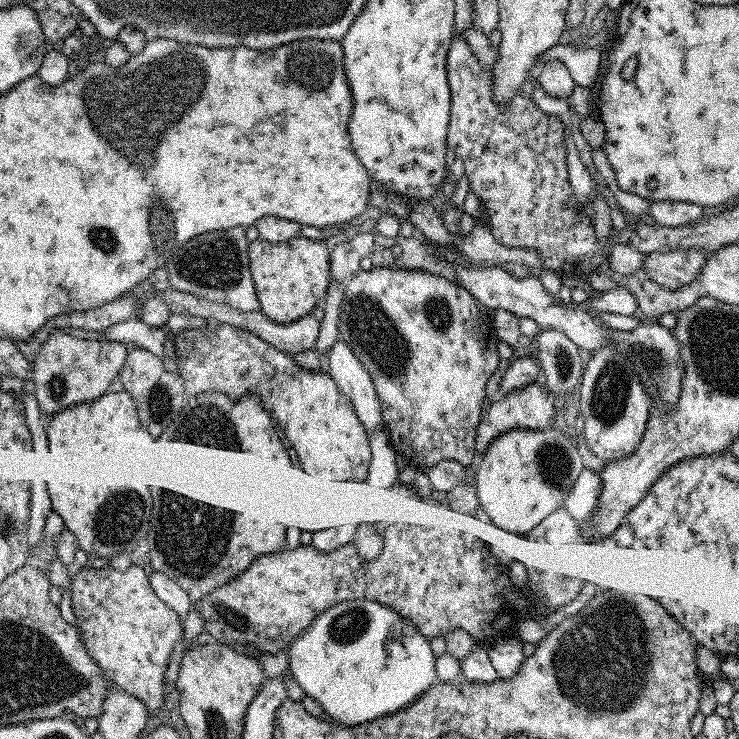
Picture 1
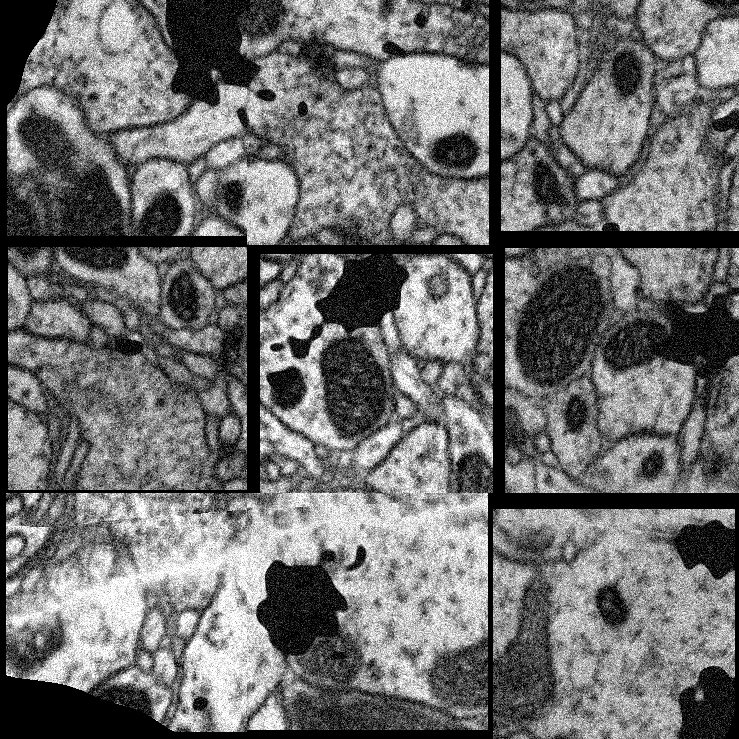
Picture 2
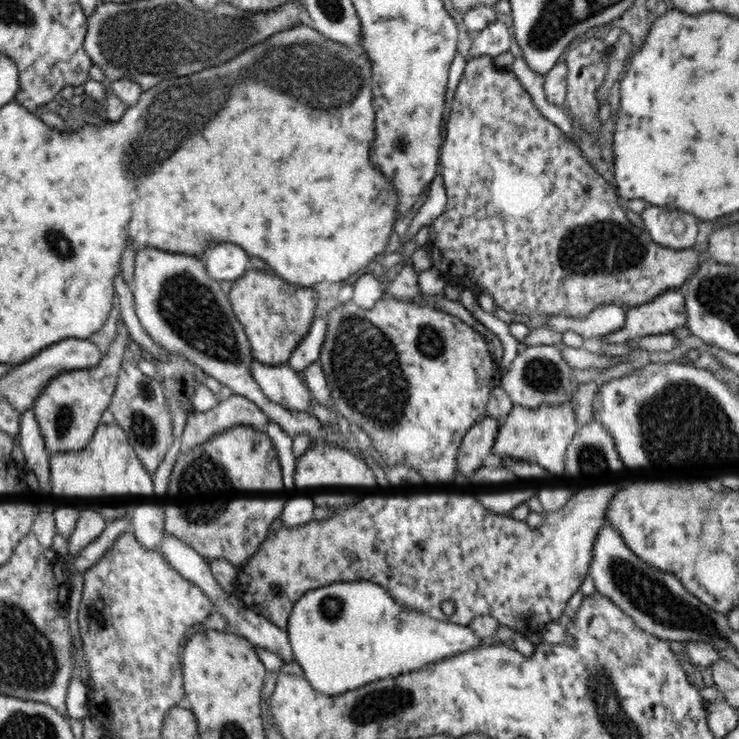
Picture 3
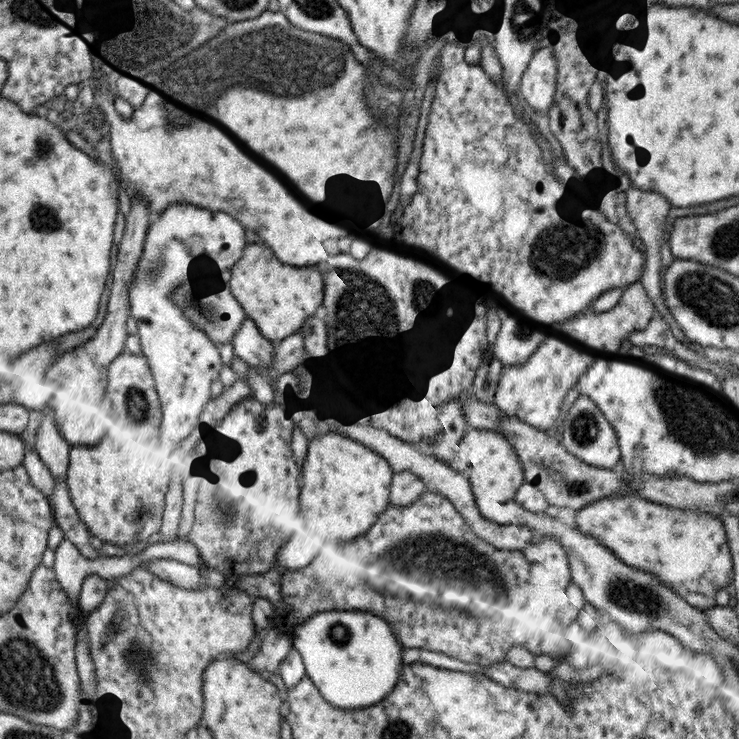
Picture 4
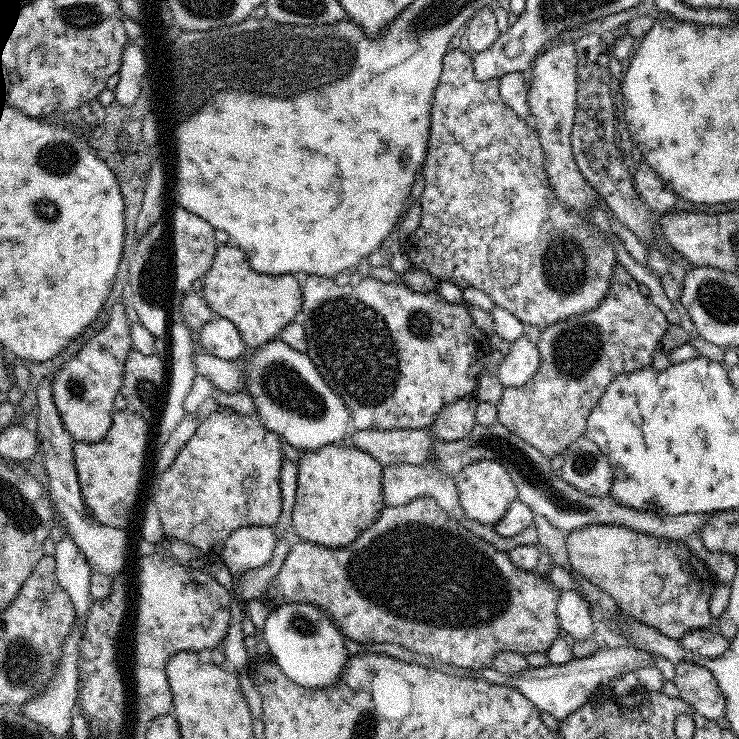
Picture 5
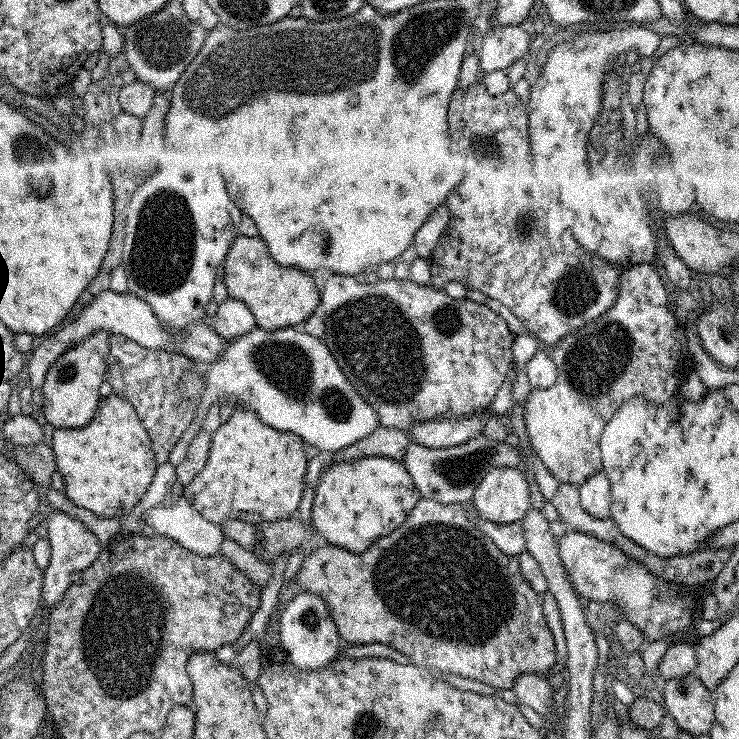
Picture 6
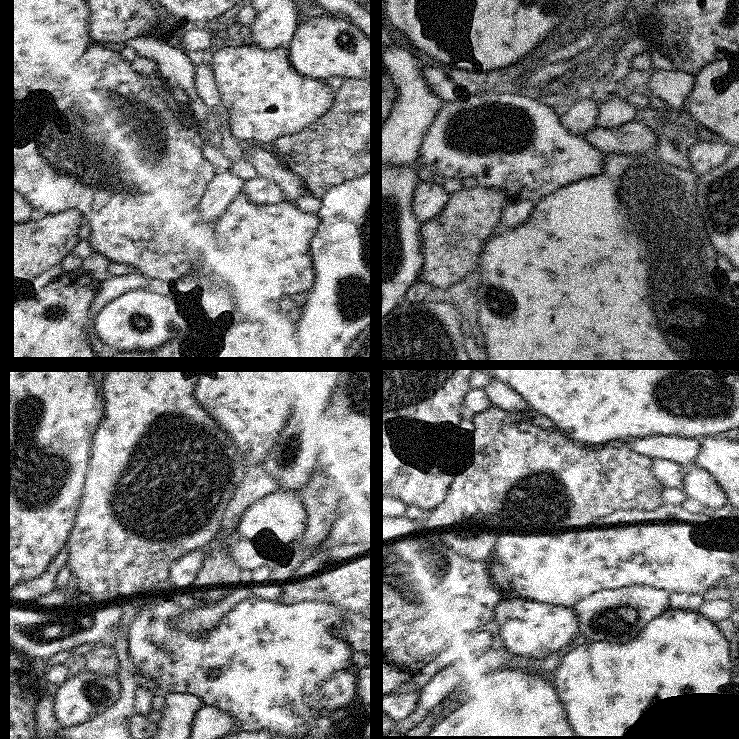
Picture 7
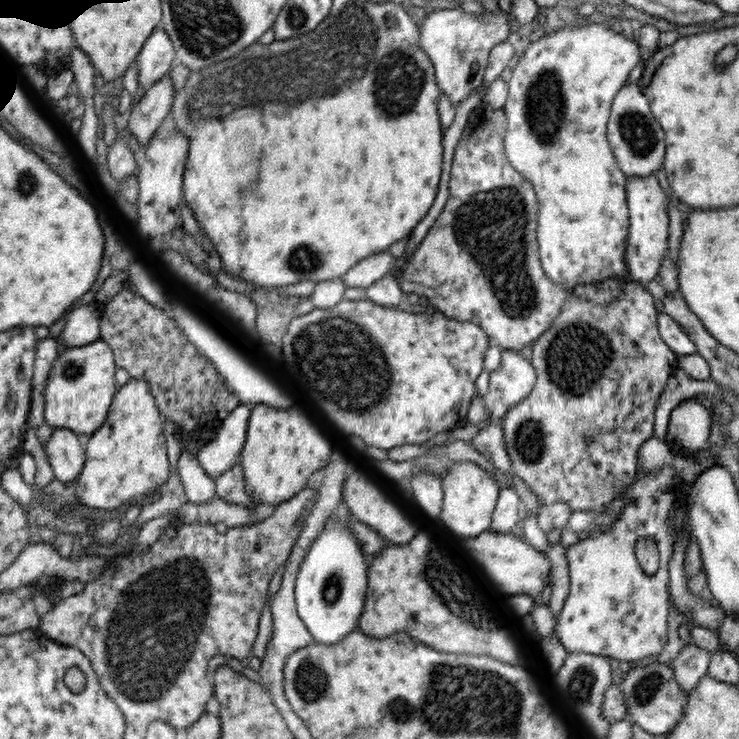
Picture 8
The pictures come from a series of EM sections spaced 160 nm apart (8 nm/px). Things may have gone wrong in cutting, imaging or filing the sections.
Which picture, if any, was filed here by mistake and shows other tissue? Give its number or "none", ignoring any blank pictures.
none

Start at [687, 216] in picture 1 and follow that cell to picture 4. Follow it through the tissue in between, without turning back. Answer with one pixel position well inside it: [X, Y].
[648, 212]

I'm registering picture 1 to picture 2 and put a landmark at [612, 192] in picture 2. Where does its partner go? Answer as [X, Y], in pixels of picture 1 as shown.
[191, 639]

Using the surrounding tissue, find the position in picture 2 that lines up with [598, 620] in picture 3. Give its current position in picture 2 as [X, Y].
[243, 23]

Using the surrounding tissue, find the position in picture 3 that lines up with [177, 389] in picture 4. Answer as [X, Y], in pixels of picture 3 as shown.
[173, 406]

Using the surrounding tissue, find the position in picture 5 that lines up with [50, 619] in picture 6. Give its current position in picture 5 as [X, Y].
[78, 637]

